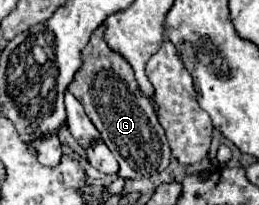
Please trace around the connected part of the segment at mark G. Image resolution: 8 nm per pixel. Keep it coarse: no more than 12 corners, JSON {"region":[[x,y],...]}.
{"region":[[105,24],[69,90],[121,178],[149,178],[171,150],[155,104]]}

